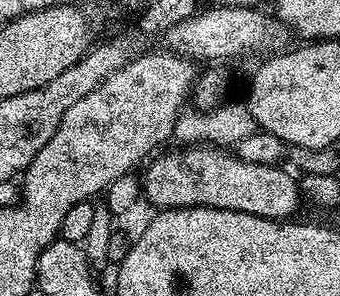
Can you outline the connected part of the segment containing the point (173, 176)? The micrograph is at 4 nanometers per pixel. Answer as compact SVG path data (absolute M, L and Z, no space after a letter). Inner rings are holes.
M194 145L182 149L179 155L162 155L146 171L144 175L144 195L155 203L155 208L171 207L215 207L216 209L232 209L240 213L252 213L265 219L287 220L298 207L300 192L298 179L290 176L291 172L282 165L252 165L252 161L239 159L237 154L225 150Z

